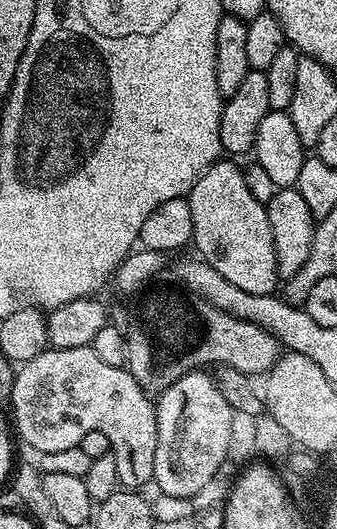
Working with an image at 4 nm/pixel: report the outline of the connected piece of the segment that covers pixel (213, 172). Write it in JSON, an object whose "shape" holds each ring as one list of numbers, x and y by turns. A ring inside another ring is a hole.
{"shape":[[219,159,198,176,198,181,188,194,192,207,192,227,194,228,193,248,201,260,209,263,228,283,240,287,240,291,248,291,252,295,268,295,277,290,280,285,278,268,276,267,276,247,272,243,272,223,268,223,266,206,253,193,251,182,244,169,237,165,234,159]]}

